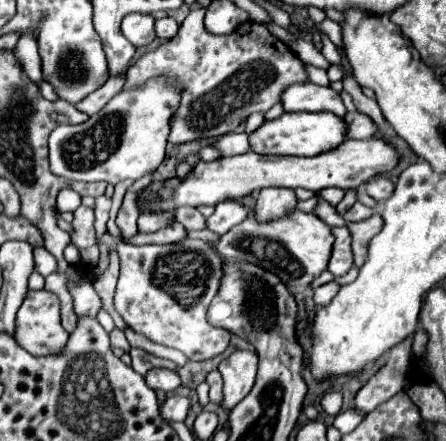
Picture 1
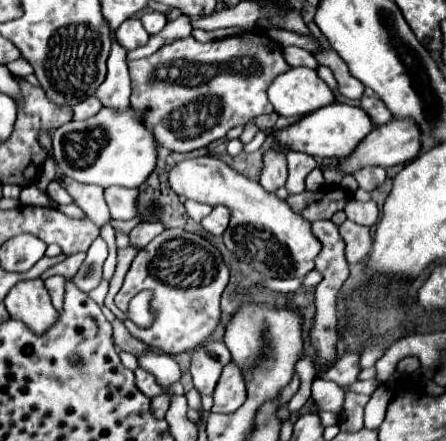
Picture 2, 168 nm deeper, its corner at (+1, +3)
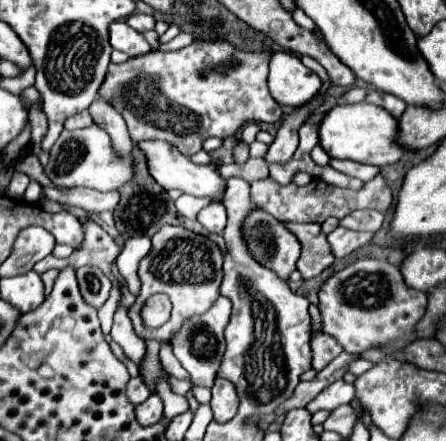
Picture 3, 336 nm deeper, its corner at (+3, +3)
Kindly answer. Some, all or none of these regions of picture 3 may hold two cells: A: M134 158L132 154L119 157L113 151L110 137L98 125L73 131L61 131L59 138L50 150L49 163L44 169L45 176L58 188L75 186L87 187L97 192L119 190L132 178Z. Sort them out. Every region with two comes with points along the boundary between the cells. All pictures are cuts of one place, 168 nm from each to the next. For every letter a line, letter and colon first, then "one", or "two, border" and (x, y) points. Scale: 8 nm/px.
A: one

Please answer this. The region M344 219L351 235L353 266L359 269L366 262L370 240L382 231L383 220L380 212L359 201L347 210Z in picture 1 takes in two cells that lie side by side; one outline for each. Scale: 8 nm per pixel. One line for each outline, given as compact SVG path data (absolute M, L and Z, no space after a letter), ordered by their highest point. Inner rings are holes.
M357 201L347 210L344 219L347 220L347 223L360 222L361 220L371 218L375 212L376 210L368 208L368 206L362 204L362 202Z
M376 211L371 218L346 223L345 226L351 235L353 266L359 269L366 262L370 240L382 231L383 220L380 212Z

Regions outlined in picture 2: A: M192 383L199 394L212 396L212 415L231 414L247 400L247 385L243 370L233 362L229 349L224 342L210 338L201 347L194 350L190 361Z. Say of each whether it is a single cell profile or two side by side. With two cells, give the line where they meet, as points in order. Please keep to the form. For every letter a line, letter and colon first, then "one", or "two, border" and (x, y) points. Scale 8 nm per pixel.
A: two, border (232, 360), (222, 367), (212, 395)

